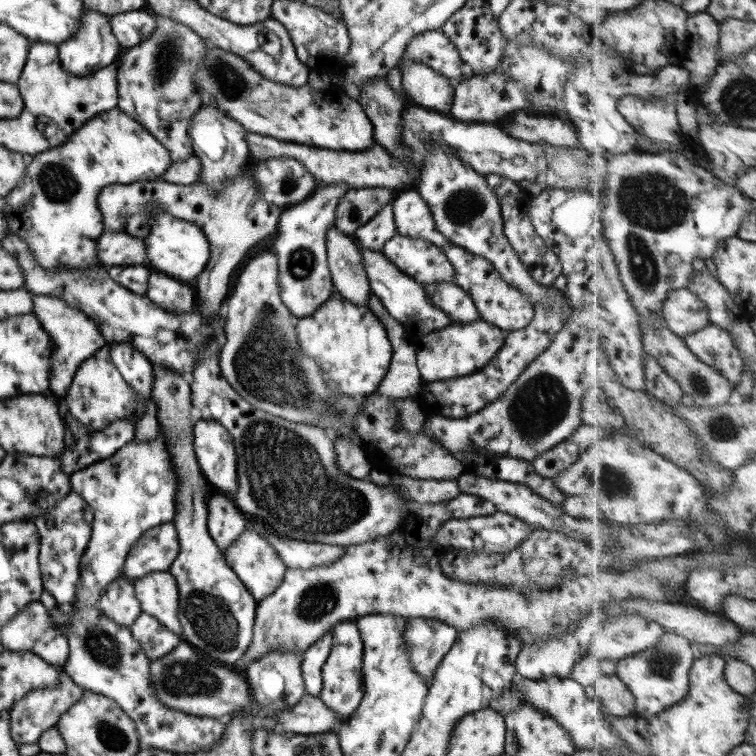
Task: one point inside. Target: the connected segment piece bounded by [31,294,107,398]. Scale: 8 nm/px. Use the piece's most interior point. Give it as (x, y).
(74, 337)

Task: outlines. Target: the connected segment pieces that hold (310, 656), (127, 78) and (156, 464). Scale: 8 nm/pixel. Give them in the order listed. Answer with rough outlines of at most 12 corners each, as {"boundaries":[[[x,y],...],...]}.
{"boundaries":[[[331,632],[304,651],[301,666],[306,692],[319,697],[322,666],[330,654]],[[158,14],[122,50],[117,108],[193,156],[194,76],[210,44]],[[165,432],[71,474],[93,510],[73,606],[98,604],[142,533],[172,523]]]}

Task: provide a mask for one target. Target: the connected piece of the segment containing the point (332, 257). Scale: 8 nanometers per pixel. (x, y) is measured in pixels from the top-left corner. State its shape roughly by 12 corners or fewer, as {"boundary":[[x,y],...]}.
{"boundary":[[332,227],[334,290],[368,307],[371,288],[356,239]]}

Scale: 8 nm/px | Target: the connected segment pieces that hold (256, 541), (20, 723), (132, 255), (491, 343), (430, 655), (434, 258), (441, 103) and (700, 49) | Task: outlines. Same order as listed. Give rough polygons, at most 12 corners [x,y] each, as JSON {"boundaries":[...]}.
{"boundaries":[[[245,528],[223,554],[258,602],[287,566],[272,544]],[[60,664],[60,684],[18,700],[10,734],[36,744],[85,690]],[[104,231],[98,261],[109,267],[146,265],[146,242]],[[483,319],[424,334],[419,374],[430,383],[472,375],[506,332]],[[409,618],[404,643],[430,683],[458,635],[438,619]],[[396,233],[382,253],[421,283],[455,282],[441,248]],[[416,61],[401,75],[413,104],[448,114],[452,80]],[[710,12],[689,20],[692,84],[706,90],[720,65],[721,23]]]}

